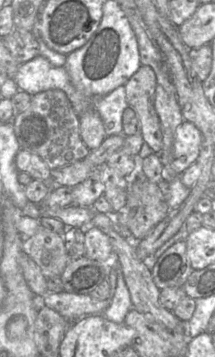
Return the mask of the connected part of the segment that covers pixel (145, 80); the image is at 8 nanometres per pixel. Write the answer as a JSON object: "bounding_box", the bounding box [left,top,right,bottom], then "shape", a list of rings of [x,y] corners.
{"bounding_box":[124,66,163,154],"shape":[[[150,66],[140,68],[124,85],[126,99],[139,117],[141,134],[153,153],[160,154],[163,146],[159,116],[155,108],[156,74]]]}

